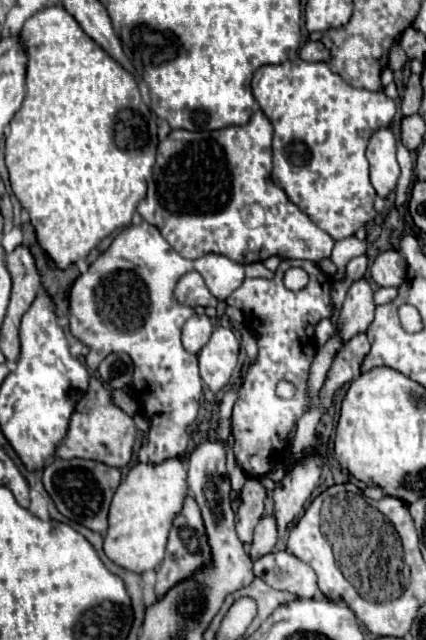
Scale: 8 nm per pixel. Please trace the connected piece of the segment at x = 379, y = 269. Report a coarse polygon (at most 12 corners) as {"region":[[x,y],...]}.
{"region":[[398,251],[380,253],[370,279],[380,287],[398,287],[406,263]]}

